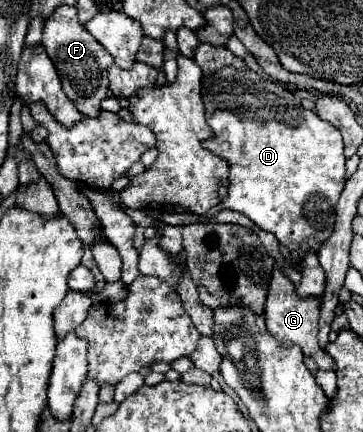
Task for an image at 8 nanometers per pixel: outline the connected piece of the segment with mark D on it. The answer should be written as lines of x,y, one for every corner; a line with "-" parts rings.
223,67
203,75
201,99
213,137
201,141
201,145
229,163
229,193
221,207
247,215
257,227
273,233
279,241
299,243
301,237
327,241
333,233
335,205
345,187
343,139
333,125
323,121
317,113
297,105
289,95
285,87
263,79
251,69

